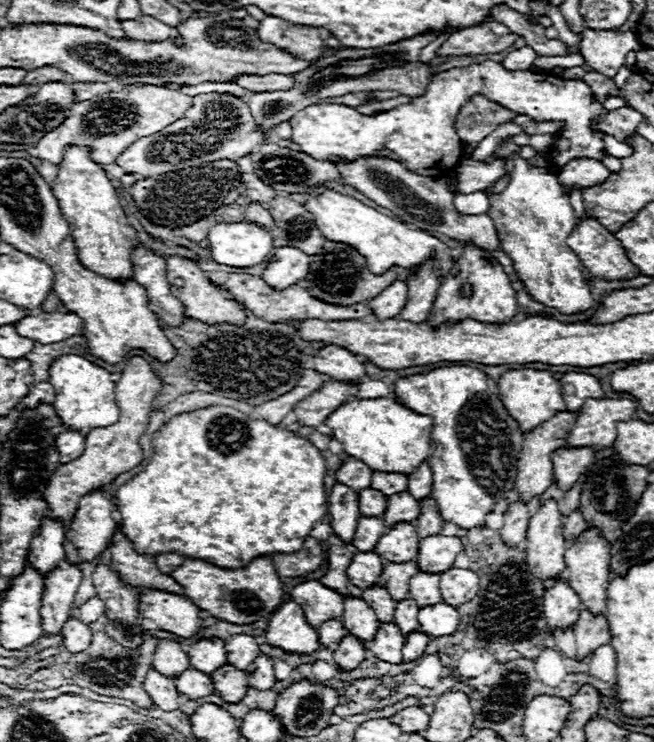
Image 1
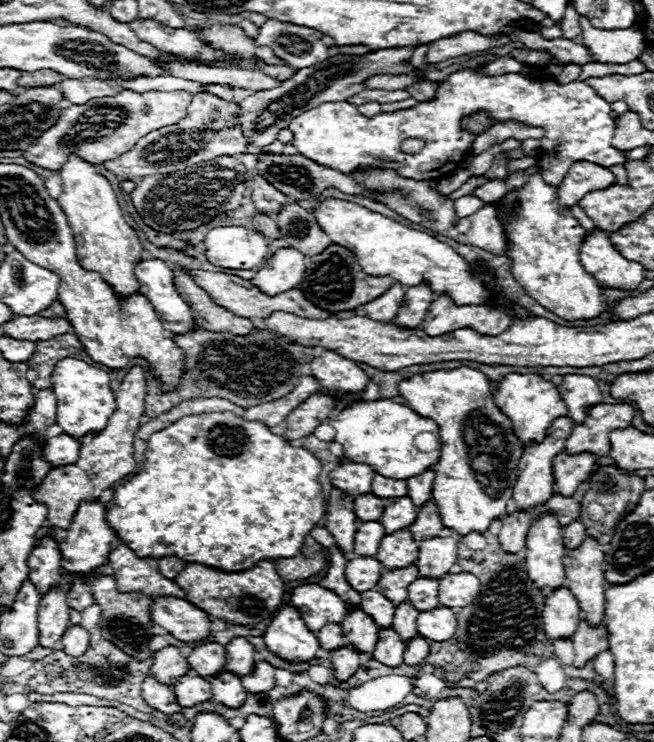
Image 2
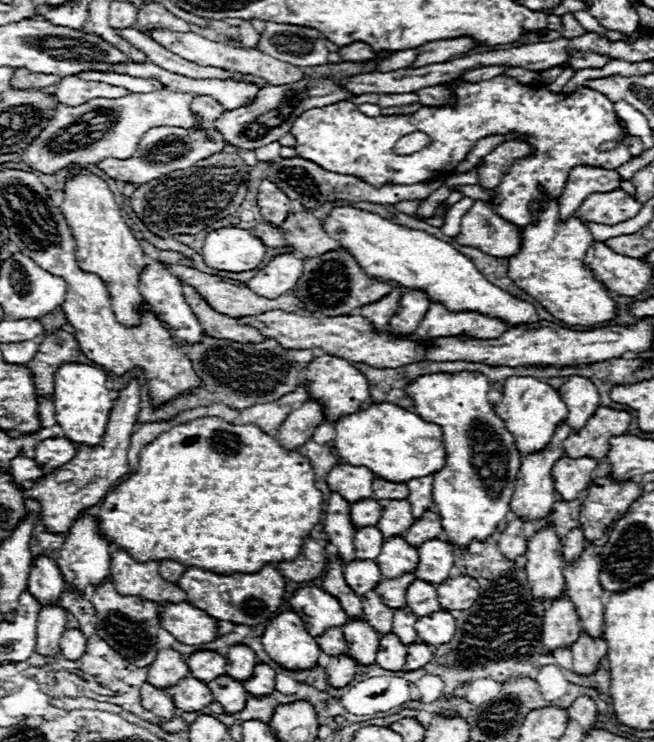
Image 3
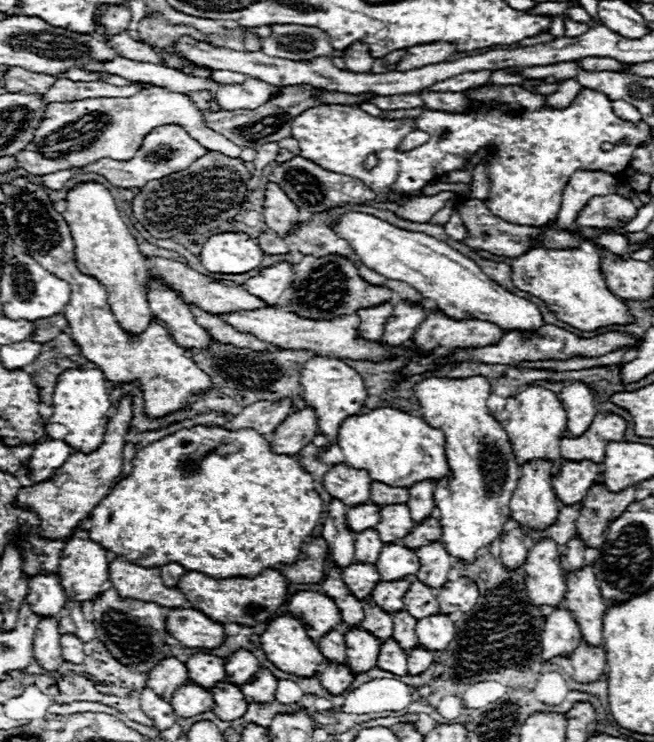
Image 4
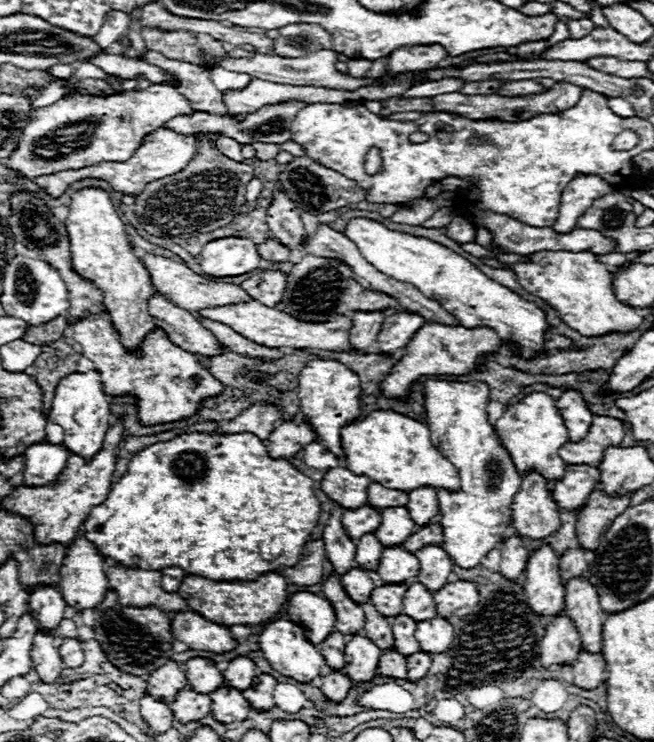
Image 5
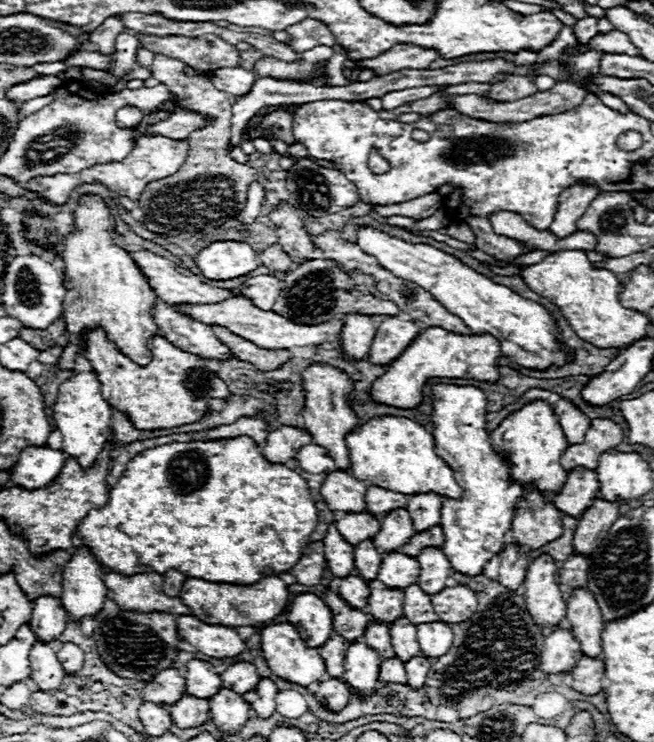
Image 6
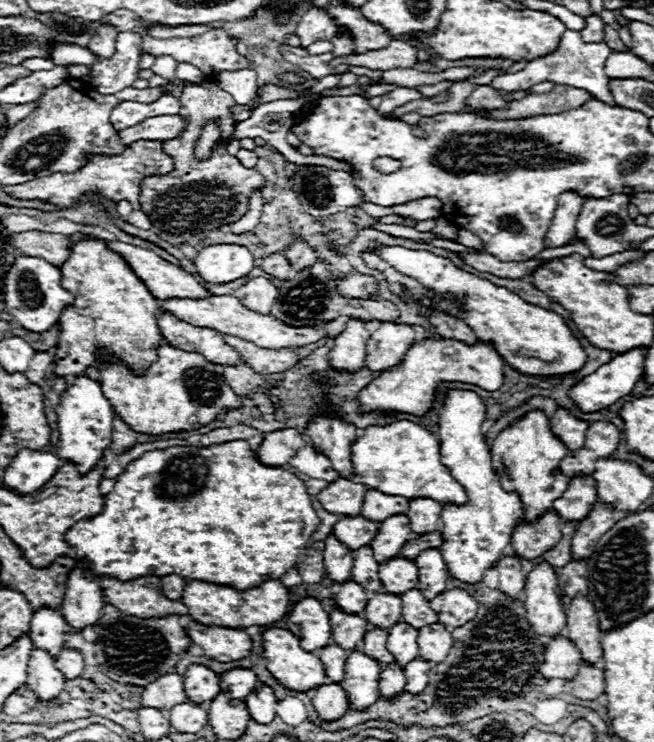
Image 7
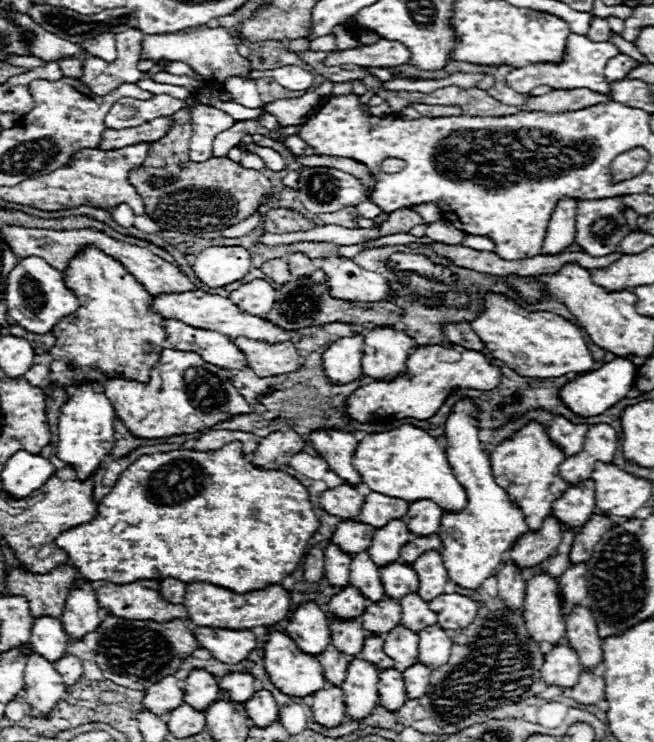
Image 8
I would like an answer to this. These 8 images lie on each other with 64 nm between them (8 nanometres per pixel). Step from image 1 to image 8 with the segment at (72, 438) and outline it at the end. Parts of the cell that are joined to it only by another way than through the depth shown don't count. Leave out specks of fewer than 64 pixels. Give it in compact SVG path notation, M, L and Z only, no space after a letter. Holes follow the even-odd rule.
M16 452L2 470L2 490L12 498L26 498L40 488L52 474L54 464L38 454Z

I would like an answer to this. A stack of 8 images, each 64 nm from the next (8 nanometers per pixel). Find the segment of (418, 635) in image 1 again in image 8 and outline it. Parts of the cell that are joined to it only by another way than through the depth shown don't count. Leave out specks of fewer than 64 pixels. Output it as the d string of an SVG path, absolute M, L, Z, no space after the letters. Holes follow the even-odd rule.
M414 664L414 668L408 668L404 672L404 688L406 688L406 696L410 700L416 700L420 696L424 696L428 692L430 686L430 668L426 668L424 664Z

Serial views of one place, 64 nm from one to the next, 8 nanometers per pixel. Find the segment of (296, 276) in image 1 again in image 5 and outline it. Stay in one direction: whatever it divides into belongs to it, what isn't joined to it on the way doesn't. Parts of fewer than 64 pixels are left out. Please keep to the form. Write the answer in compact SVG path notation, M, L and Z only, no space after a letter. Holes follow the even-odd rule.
M260 272L242 282L240 288L260 304L274 308L286 288L286 276L282 272Z

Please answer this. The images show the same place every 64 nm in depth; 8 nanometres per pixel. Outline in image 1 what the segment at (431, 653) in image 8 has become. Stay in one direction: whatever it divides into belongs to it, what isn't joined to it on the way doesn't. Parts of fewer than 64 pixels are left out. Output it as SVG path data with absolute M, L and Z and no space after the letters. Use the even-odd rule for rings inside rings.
M442 602L430 608L420 608L418 624L420 624L420 632L428 634L430 638L450 636L458 628L458 610Z

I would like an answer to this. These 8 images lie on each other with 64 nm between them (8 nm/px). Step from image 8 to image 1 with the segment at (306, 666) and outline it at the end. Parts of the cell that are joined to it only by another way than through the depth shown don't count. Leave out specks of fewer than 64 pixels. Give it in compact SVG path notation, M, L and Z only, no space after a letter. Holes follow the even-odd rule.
M292 600L284 602L272 616L270 624L264 632L264 638L270 646L280 648L284 652L310 654L320 648L320 640L314 628L306 624L302 608Z

